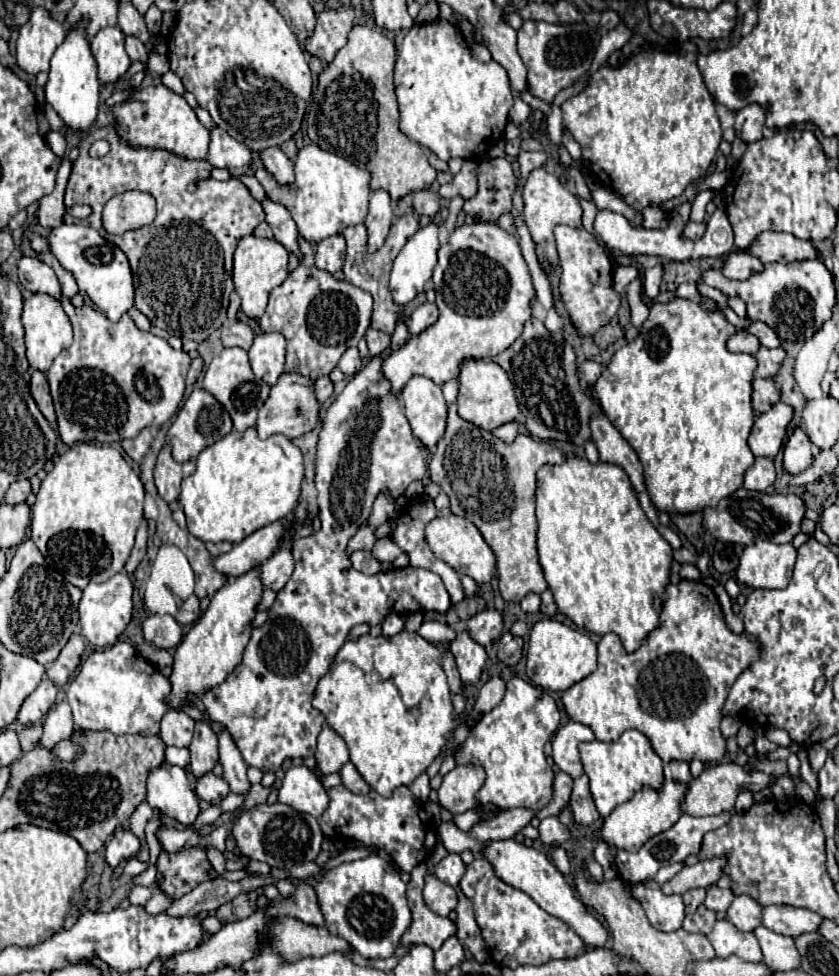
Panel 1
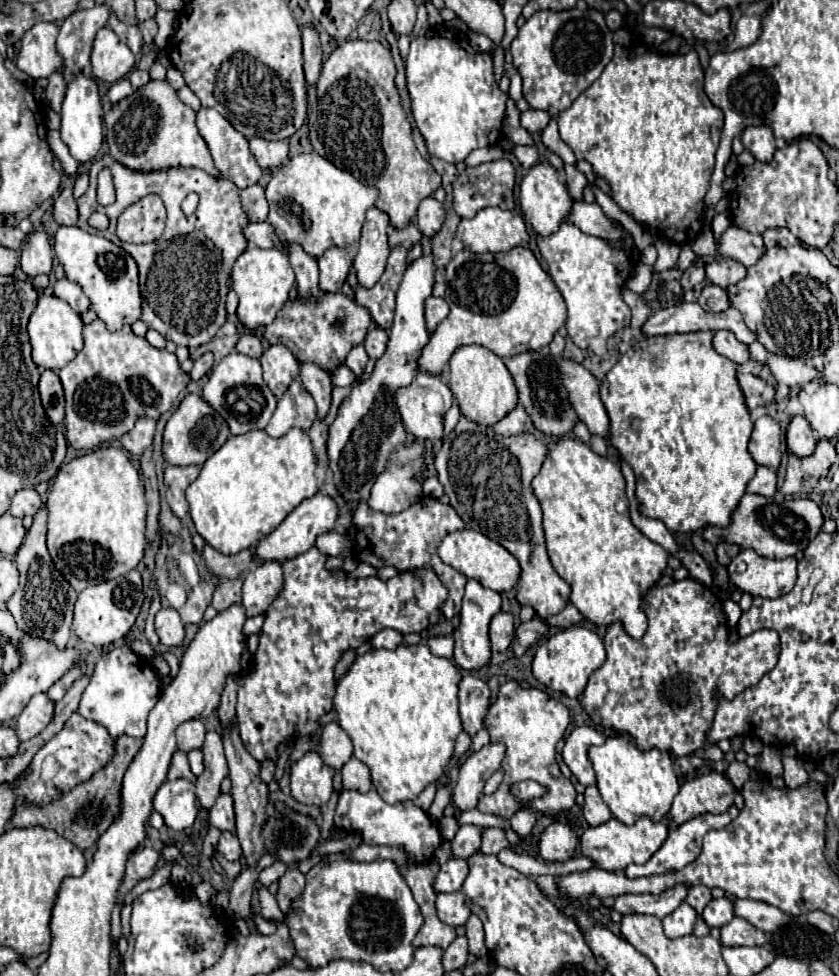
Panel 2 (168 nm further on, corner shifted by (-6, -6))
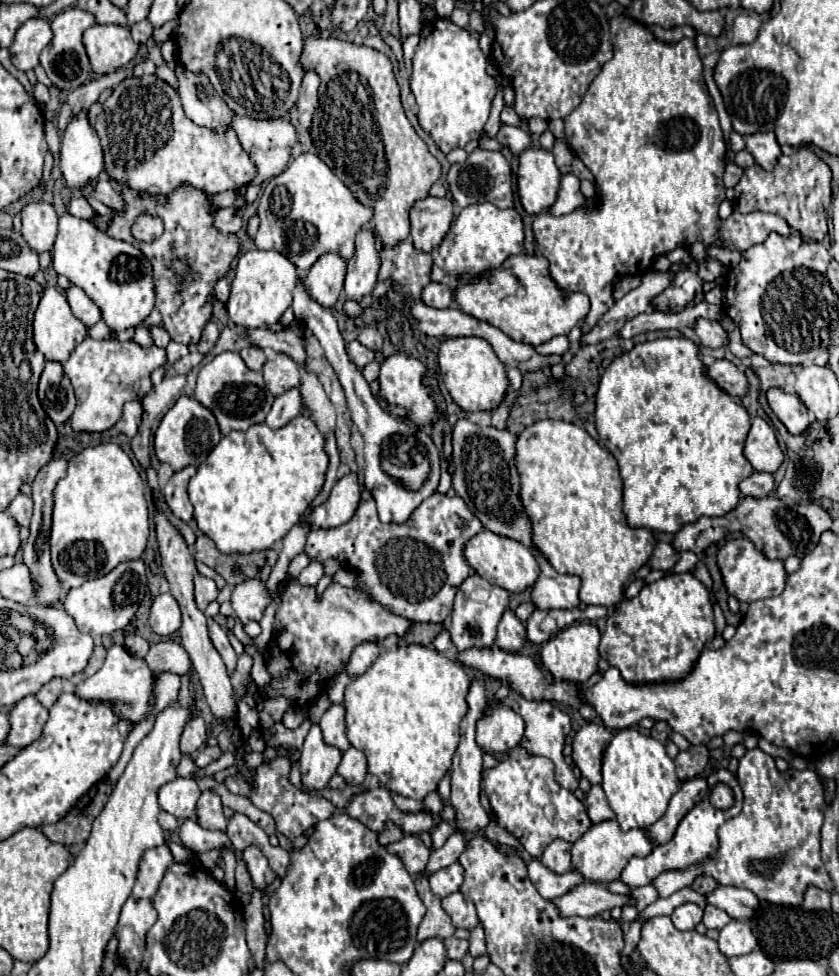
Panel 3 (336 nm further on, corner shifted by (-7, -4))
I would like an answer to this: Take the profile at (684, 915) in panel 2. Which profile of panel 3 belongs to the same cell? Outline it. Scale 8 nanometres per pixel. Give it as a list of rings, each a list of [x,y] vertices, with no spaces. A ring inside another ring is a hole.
[[[684,903],[676,907],[672,913],[672,923],[680,931],[694,929],[700,923],[700,919],[702,919],[702,907],[698,907],[696,903]]]

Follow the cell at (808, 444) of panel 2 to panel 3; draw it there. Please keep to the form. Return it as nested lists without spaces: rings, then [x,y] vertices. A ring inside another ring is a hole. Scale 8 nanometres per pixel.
[[[770,387],[766,391],[766,399],[768,399],[768,405],[774,411],[774,415],[786,425],[786,429],[790,433],[800,435],[800,431],[806,431],[808,429],[808,425],[810,425],[808,409],[800,401],[798,395],[786,393],[780,387]]]

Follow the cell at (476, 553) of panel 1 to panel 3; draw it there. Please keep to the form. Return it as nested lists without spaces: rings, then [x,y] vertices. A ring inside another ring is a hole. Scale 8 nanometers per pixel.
[[[482,531],[480,535],[472,537],[464,547],[464,557],[480,577],[486,577],[492,585],[504,587],[508,593],[522,593],[524,589],[532,587],[540,577],[538,561],[528,547],[524,547],[514,539],[496,535],[492,531]]]

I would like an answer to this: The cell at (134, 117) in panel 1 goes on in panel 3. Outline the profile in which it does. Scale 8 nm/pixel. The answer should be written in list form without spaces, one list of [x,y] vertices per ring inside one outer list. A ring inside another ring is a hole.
[[[156,75],[126,77],[116,85],[94,121],[94,131],[104,149],[106,173],[130,189],[170,195],[186,183],[216,195],[246,187],[258,173],[230,125],[216,135],[216,131],[192,123],[180,107],[176,89]]]

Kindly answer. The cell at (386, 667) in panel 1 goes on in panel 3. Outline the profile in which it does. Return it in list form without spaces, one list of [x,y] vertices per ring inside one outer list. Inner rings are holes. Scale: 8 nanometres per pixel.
[[[406,645],[382,653],[364,675],[352,679],[344,695],[346,733],[350,743],[364,751],[368,773],[376,775],[382,787],[410,799],[420,801],[428,793],[436,791],[440,779],[450,769],[454,751],[460,743],[460,721],[468,713],[468,689],[470,679],[464,673],[464,667],[434,649],[424,645]]]

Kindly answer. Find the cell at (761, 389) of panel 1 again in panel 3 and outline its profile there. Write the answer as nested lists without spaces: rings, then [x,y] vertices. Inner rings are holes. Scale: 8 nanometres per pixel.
[[[714,361],[706,367],[706,375],[728,395],[732,397],[742,397],[746,395],[748,381],[746,375],[730,361]]]

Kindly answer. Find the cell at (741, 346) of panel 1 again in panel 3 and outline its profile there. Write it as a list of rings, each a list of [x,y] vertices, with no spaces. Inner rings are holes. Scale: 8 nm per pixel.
[[[696,319],[694,321],[694,333],[700,339],[700,345],[704,347],[722,347],[726,345],[726,331],[718,321],[708,321],[708,319]]]

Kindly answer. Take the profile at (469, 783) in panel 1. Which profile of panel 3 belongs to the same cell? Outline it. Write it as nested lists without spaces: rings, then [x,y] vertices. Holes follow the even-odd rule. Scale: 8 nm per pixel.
[[[494,701],[476,721],[476,743],[486,753],[504,753],[524,737],[524,719],[506,703]]]

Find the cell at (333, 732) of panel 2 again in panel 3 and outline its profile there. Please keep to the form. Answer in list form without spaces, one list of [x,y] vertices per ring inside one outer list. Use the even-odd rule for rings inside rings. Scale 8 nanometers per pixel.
[[[330,705],[328,711],[320,719],[324,741],[328,745],[336,745],[340,751],[346,751],[350,747],[350,741],[346,737],[346,721],[344,721],[344,715],[346,715],[344,705]]]

